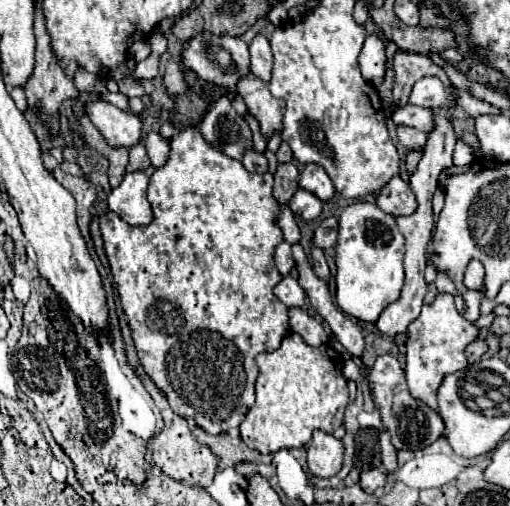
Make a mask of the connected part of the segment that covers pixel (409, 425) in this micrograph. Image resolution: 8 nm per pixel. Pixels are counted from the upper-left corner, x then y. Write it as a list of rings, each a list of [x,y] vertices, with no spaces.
[[[379,356],[375,366],[369,370],[369,384],[375,392],[375,400],[381,408],[383,428],[391,434],[391,442],[397,450],[419,450],[433,444],[445,430],[445,424],[437,412],[433,412],[425,402],[413,398],[405,384],[405,372],[401,370],[397,358],[393,356]]]

